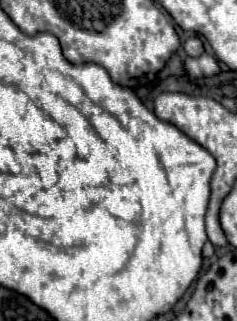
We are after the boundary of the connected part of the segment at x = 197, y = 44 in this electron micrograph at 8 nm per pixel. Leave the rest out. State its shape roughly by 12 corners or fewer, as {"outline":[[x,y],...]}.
{"outline":[[189,37],[183,49],[189,57],[203,53],[203,43],[197,37]]}

